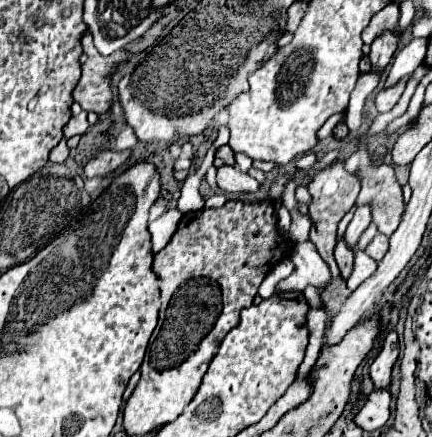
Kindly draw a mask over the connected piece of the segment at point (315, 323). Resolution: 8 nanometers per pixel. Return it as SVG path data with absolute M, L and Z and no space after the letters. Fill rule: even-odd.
M310 309L307 314L307 327L309 327L309 345L307 345L307 353L303 363L299 365L297 371L297 379L305 379L311 371L311 367L315 365L321 345L323 345L323 337L325 337L326 319L328 316L322 309Z

